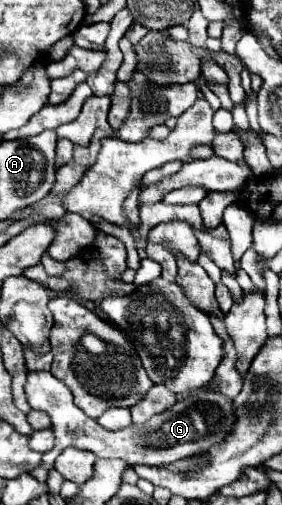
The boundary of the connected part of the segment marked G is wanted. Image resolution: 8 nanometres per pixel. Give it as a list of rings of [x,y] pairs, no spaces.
[[[28,371],[28,383],[26,383],[26,395],[32,409],[46,411],[52,421],[54,429],[54,447],[42,457],[42,463],[30,474],[40,482],[46,482],[48,469],[54,467],[56,457],[66,447],[78,447],[92,451],[96,457],[106,459],[122,459],[128,465],[168,465],[178,459],[208,451],[212,445],[222,443],[222,439],[232,431],[234,425],[234,413],[232,403],[224,399],[216,391],[198,391],[188,399],[176,401],[166,413],[160,413],[158,417],[152,417],[146,421],[146,425],[128,425],[118,431],[108,431],[100,427],[94,419],[90,419],[82,409],[78,409],[72,401],[72,393],[62,381],[54,379],[48,371]]]

